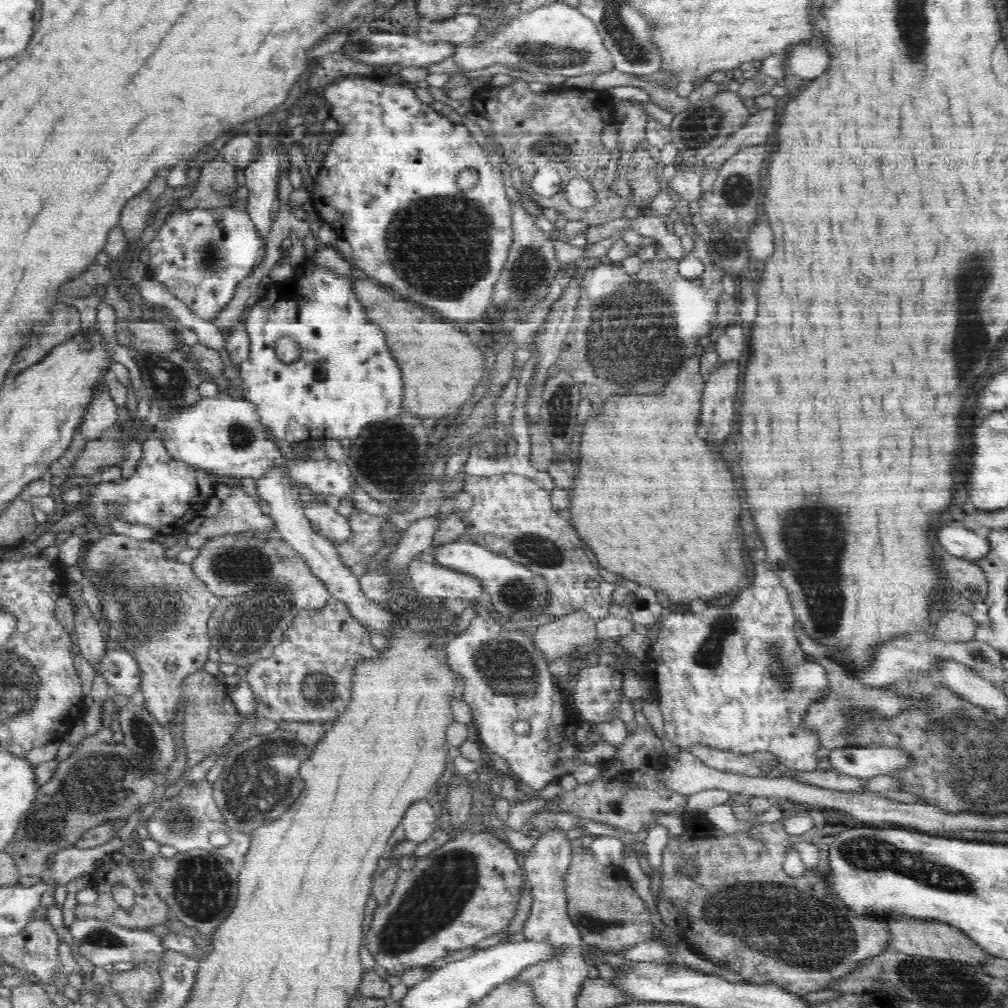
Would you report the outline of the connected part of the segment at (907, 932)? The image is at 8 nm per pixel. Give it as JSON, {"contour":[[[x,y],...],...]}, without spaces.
{"contour":[[[908,916],[900,918],[888,918],[886,920],[891,936],[892,946],[898,951],[915,957],[935,958],[942,961],[956,961],[982,968],[986,960],[990,960],[990,954],[986,954],[976,942],[968,938],[966,934],[960,934],[960,930],[952,926],[940,925],[936,921],[917,920]]]}

